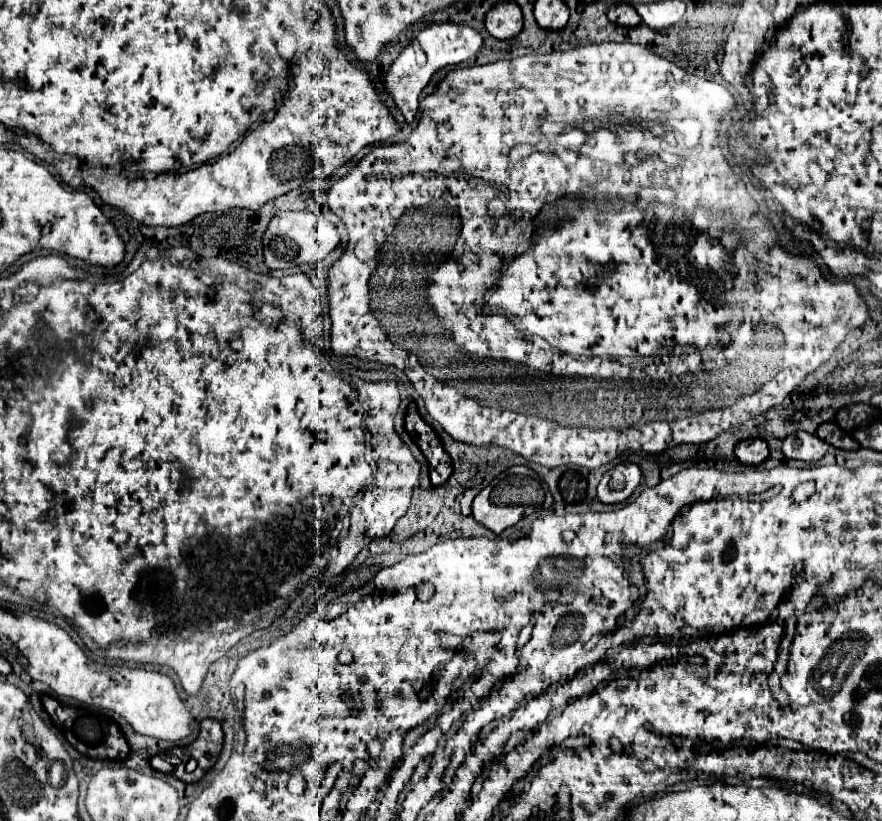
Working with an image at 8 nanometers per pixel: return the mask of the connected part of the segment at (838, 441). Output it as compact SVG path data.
M823 423L817 429L817 435L837 449L859 449L859 443L851 437L851 433L843 431L837 423Z

